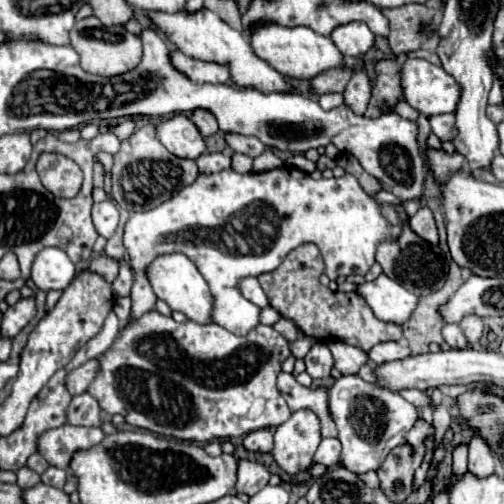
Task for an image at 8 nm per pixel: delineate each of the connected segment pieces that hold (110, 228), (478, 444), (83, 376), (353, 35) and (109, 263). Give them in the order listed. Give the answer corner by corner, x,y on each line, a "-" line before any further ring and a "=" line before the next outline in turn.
104,200
100,204
94,204
92,218
98,234
104,238
110,238
118,226
118,208
112,200
=
478,434
472,436
472,442
470,442
468,472
474,474
476,478
486,478
494,474
494,452
=
90,360
88,364
76,368
76,372
72,372
72,376
68,376
68,390
72,394
82,394
88,390
88,386
94,382
94,378
100,372
100,362
98,360
=
350,22
338,26
330,34
330,38
338,46
338,50
346,56
362,56
374,46
374,34
364,22
=
100,254
100,256
94,256
90,260
88,270
94,272
94,274
98,274
98,276
102,276
106,282
114,282
116,272
118,272
118,262
114,258
108,258
108,256

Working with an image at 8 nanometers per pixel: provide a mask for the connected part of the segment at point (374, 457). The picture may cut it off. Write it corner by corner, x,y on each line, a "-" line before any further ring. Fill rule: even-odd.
342,376
334,382
330,388
330,414
342,442
342,464
354,474
376,470
384,456
404,442
406,432
420,418
414,404
406,402
398,392
368,384
360,376

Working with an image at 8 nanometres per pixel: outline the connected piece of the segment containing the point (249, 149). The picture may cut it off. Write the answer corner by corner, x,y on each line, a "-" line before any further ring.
226,134
226,142
228,142
228,146
230,146
234,152
246,154
246,156
250,156
250,158
256,158
256,156
260,156
260,154
266,150
266,146
264,146
260,140
256,140
254,136

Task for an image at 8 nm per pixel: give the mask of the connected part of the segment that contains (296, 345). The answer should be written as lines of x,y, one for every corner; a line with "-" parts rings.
304,336
302,340
296,340
296,342
292,342
292,354
294,354
296,358
304,358
304,356
308,354
308,350
310,350
316,342
318,342
318,340
312,338
312,336

